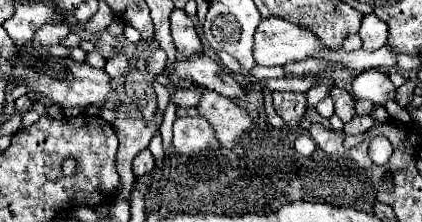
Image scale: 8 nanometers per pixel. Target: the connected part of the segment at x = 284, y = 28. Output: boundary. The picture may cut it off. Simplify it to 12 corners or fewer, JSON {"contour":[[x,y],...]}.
{"contour":[[263,19],[255,31],[257,65],[303,61],[325,45],[285,19]]}

